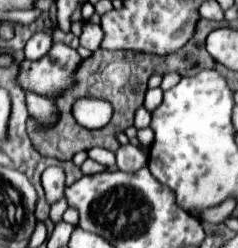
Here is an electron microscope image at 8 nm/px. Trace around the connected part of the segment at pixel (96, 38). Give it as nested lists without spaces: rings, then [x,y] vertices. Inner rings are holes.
[[[84,25],[82,35],[80,35],[80,45],[86,49],[98,49],[102,41],[102,29],[100,25]]]

